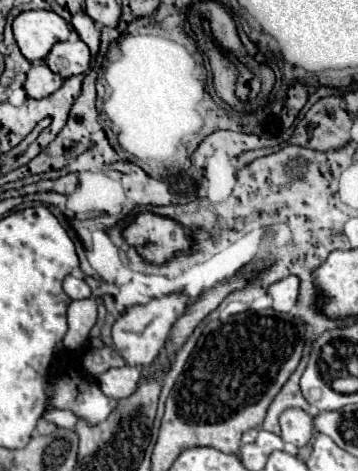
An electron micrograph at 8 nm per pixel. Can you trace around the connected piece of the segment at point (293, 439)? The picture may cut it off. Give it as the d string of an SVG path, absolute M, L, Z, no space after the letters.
M289 408L281 414L279 422L281 422L283 442L291 442L297 448L305 446L313 436L313 416L303 410Z

